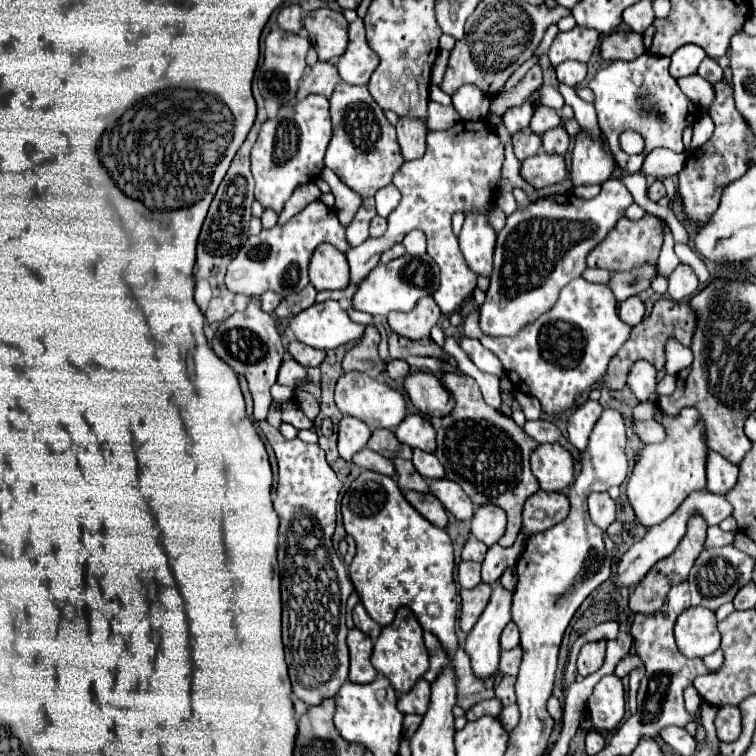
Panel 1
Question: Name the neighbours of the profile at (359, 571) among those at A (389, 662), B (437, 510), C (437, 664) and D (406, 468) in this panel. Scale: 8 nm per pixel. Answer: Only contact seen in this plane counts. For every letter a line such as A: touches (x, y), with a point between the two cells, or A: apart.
A: touches (412, 612)
B: touches (420, 513)
C: touches (438, 640)
D: touches (398, 485)

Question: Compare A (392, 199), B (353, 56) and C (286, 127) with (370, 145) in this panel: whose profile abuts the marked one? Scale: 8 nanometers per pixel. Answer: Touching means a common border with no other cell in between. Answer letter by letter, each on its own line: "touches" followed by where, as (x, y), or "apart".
A: touches (381, 188)
B: touches (353, 84)
C: touches (331, 132)

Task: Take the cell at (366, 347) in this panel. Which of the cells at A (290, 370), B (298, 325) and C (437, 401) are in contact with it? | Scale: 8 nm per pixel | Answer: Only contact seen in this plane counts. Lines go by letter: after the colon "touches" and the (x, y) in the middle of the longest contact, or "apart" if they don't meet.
A: apart
B: touches (361, 336)
C: apart

